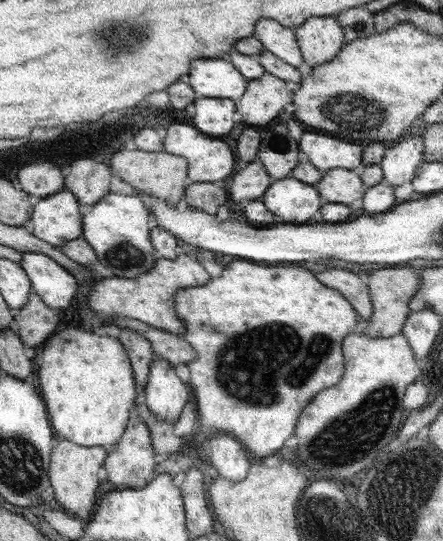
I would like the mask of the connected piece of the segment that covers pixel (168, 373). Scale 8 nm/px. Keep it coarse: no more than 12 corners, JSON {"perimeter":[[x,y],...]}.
{"perimeter":[[163,358],[153,361],[145,394],[150,412],[176,422],[190,388]]}

